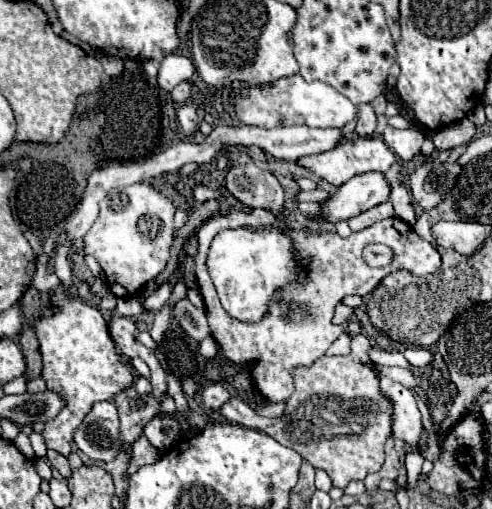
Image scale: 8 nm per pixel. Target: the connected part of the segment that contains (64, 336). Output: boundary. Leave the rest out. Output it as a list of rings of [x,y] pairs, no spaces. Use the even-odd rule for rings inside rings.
[[[61,292],[51,296],[51,304],[59,306],[59,314],[35,320],[33,328],[41,342],[43,378],[47,388],[63,394],[67,406],[57,414],[57,418],[45,424],[43,438],[47,448],[69,456],[73,432],[83,422],[91,406],[103,400],[113,400],[117,392],[133,384],[133,376],[127,366],[121,364],[107,322],[97,308],[87,306],[81,298],[67,298]]]

